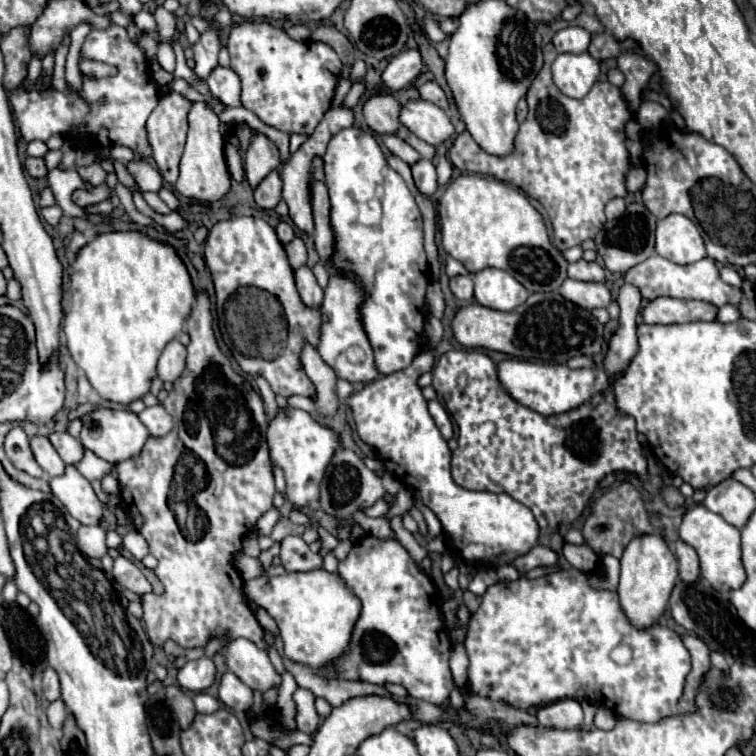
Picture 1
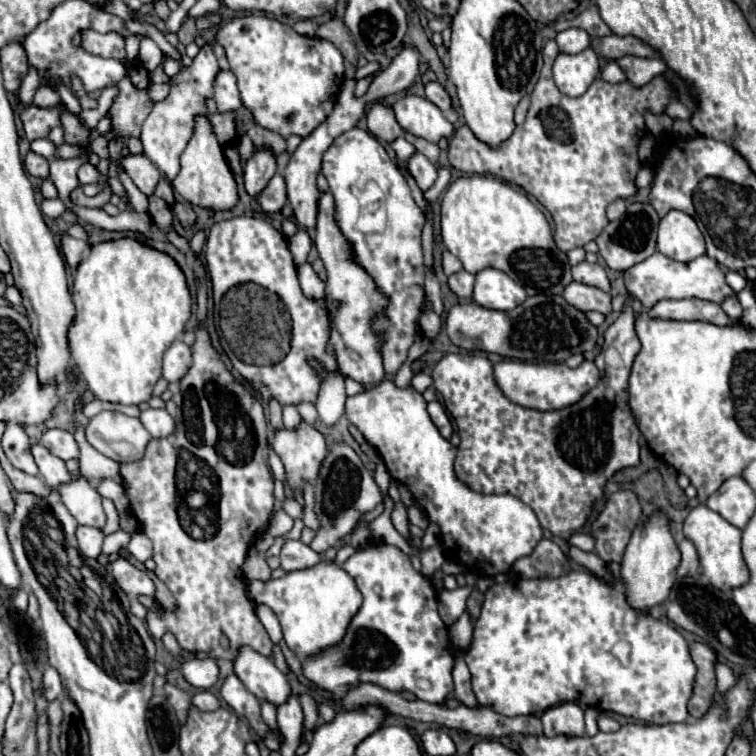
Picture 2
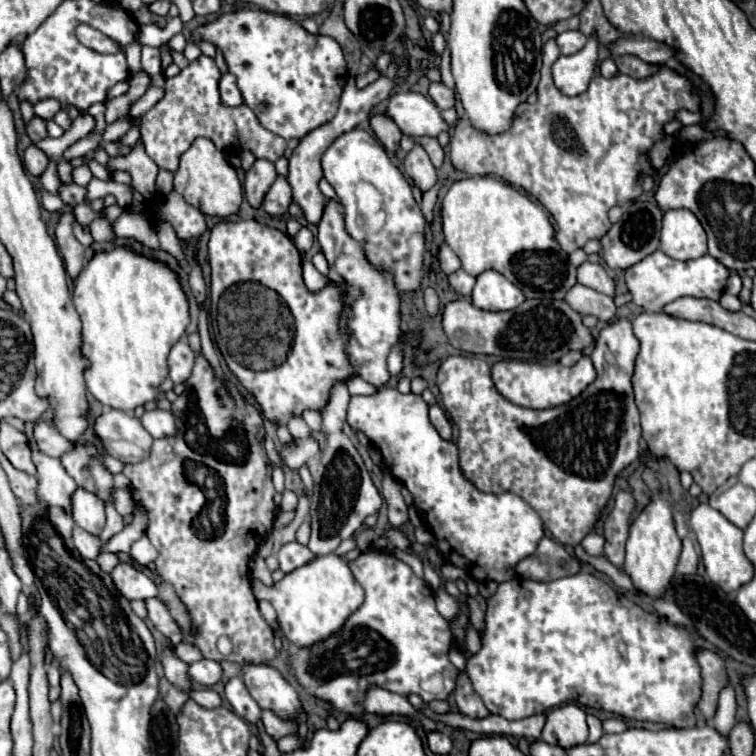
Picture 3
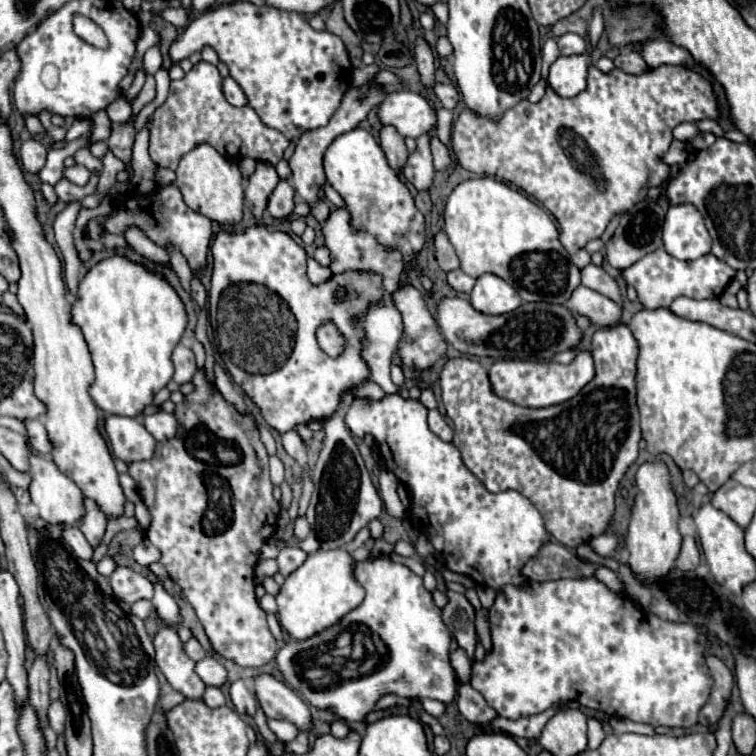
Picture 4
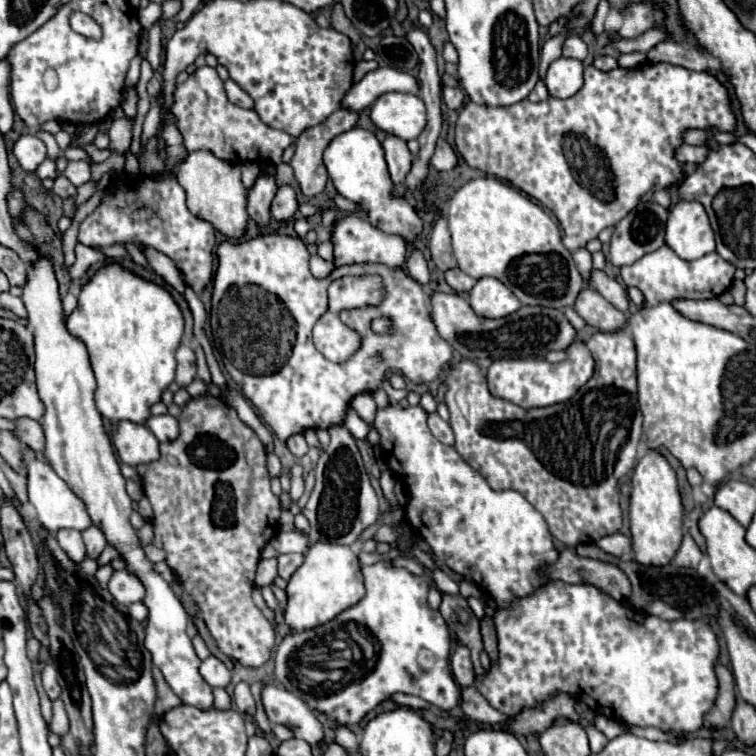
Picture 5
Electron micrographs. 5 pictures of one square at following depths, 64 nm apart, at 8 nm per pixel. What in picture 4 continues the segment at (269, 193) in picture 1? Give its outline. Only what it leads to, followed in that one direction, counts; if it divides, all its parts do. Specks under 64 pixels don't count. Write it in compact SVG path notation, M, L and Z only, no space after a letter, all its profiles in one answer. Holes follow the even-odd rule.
M280 180L268 200L268 212L274 218L286 218L292 214L292 210L294 210L294 188L286 180Z

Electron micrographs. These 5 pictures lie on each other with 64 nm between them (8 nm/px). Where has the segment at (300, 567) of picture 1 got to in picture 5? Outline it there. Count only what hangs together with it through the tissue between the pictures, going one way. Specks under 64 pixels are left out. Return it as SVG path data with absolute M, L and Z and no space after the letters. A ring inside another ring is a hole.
M280 554L278 556L278 576L288 580L296 572L296 568L302 564L302 560L304 560L302 554Z

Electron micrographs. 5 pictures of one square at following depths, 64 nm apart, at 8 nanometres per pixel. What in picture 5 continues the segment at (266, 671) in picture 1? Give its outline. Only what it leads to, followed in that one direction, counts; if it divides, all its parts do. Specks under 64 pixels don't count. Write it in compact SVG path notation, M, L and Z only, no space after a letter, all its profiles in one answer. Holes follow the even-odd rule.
M264 686L262 702L272 724L282 724L292 730L294 738L306 740L310 746L324 744L324 728L314 712L292 692L276 686Z

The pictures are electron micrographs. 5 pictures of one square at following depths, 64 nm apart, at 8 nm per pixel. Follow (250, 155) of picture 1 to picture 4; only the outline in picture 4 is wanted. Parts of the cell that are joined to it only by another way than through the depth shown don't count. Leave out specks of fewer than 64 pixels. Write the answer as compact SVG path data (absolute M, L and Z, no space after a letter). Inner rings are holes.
M258 162L256 172L250 176L248 184L246 184L246 206L250 208L250 212L254 214L254 218L262 218L266 206L268 206L268 196L274 192L276 184L280 182L276 170L272 164L266 162Z

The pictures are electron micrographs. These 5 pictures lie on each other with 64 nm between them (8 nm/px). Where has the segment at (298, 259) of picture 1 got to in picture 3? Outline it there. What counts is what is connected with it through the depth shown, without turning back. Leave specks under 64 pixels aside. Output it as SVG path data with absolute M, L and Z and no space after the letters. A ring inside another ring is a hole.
M304 226L296 236L294 236L294 244L296 244L296 248L300 250L300 252L306 252L310 246L312 246L312 232Z

